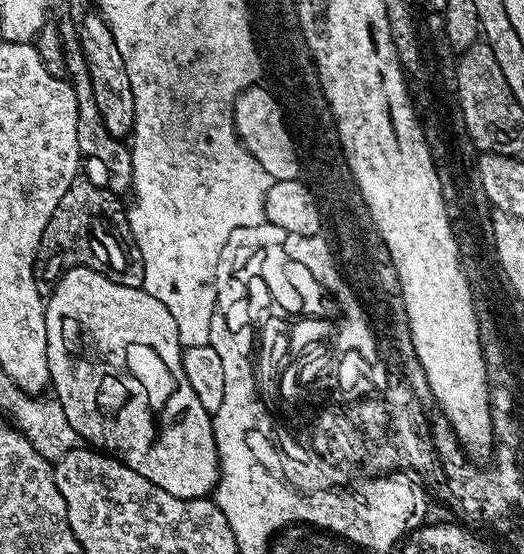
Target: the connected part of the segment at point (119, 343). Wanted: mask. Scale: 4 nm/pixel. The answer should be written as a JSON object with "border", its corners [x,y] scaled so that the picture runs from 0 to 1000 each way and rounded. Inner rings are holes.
{"border":[[[134,484],[124,491],[88,536],[82,565],[86,567],[90,652],[97,677],[95,699],[101,702],[103,720],[111,722],[113,731],[124,740],[124,755],[132,755],[135,780],[151,785],[158,792],[153,796],[164,798],[176,810],[218,823],[239,841],[246,841],[246,848],[261,848],[261,856],[269,856],[269,863],[284,863],[292,877],[307,877],[307,884],[323,884],[330,899],[384,903],[401,897],[418,870],[418,821],[403,767],[406,751],[391,740],[391,733],[384,733],[384,718],[376,718],[368,697],[361,697],[361,682],[353,682],[349,659],[353,630],[338,610],[338,581],[330,581],[330,567],[323,567],[323,560],[315,560],[315,552],[307,552],[307,545],[300,545],[300,538],[292,538],[292,531],[279,527],[273,518],[231,516],[200,502],[191,491],[179,491],[168,484]]]}

